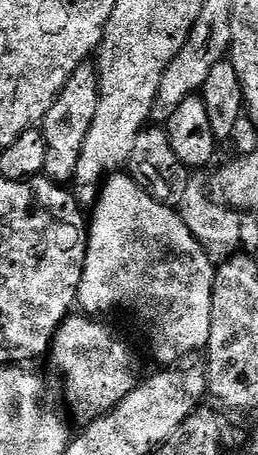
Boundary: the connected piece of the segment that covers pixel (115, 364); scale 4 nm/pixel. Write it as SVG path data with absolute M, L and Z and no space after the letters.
M69 315L64 319L63 325L57 331L57 335L53 340L51 340L51 348L49 350L49 358L51 357L51 365L53 368L56 369L57 372L63 373L63 393L67 396L67 405L71 408L71 413L73 416L76 417L77 420L81 421L80 423L88 423L91 421L95 421L98 417L105 416L106 413L110 412L111 409L118 406L119 403L127 395L134 391L137 378L135 378L135 361L131 358L131 349L129 346L126 345L123 341L118 341L115 338L115 333L113 330L110 329L107 325L102 325L102 320L96 319L94 316L91 315L78 315L79 317L75 317L76 315Z

